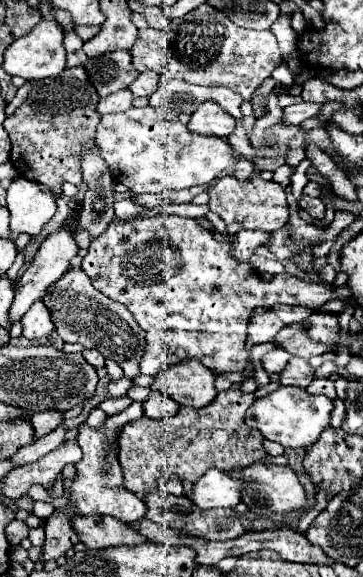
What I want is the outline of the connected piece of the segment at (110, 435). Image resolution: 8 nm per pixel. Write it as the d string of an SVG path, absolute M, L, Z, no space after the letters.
M131 402L129 408L125 408L121 414L109 416L105 422L105 430L91 430L87 426L79 426L79 446L83 450L83 460L77 466L77 480L71 486L71 498L69 502L77 506L77 512L83 516L115 516L121 522L137 522L145 518L147 506L143 500L139 500L135 494L123 490L123 474L117 462L117 434L123 424L137 420L143 416L143 404Z

